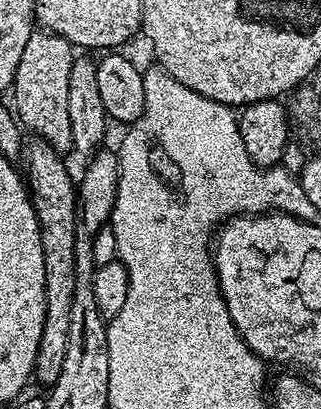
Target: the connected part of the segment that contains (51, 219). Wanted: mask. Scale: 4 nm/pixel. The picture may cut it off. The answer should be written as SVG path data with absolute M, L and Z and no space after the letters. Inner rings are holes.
M30 139L24 145L23 176L27 181L33 209L41 227L43 242L43 270L45 271L45 317L43 318L43 334L39 337L39 354L35 354L33 376L44 386L52 386L59 378L59 370L63 370L63 357L67 355L67 329L71 322L71 302L75 294L75 238L77 237L77 184L75 176L69 173L64 164L62 153L56 152L45 140Z

